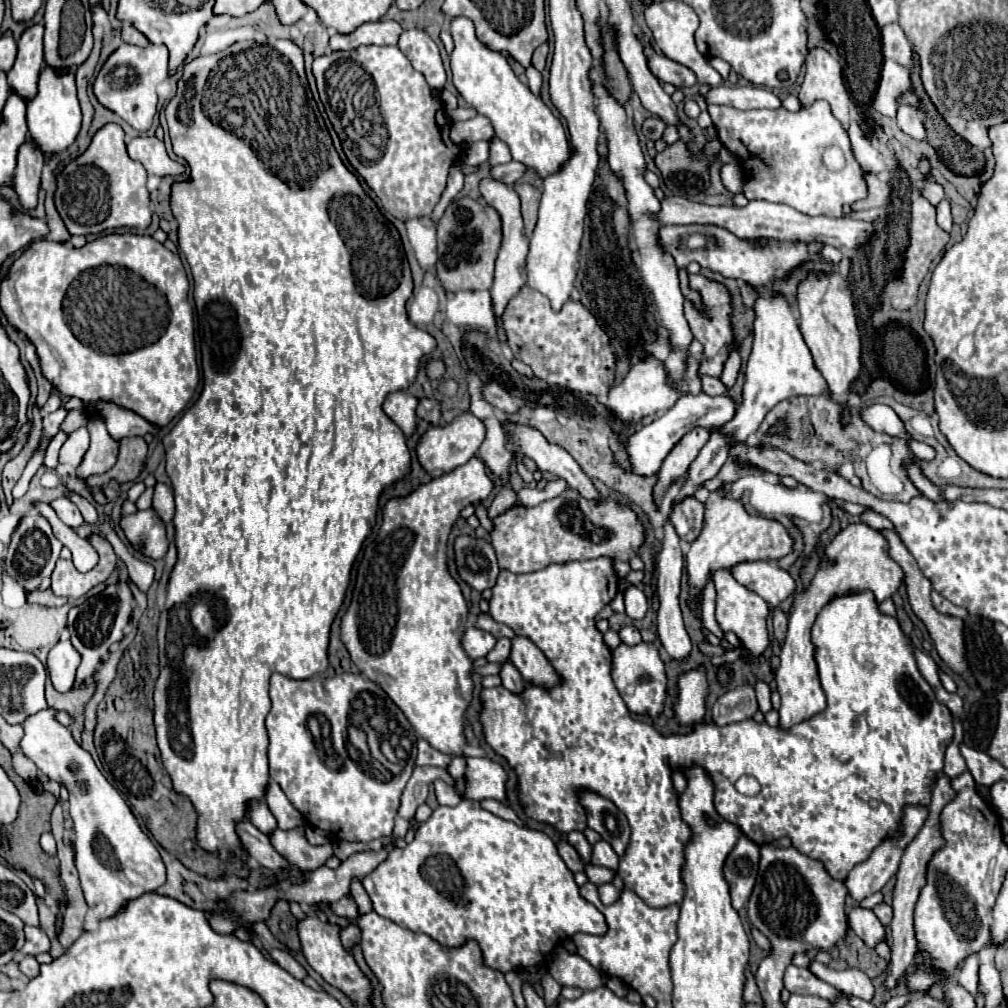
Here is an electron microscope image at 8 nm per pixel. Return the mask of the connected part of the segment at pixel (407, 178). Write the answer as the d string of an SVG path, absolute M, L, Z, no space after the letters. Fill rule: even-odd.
M361 45L361 47L357 47L357 49L353 49L353 51L333 51L331 55L321 55L321 57L317 57L317 59L313 61L313 75L315 75L315 79L317 79L317 89L319 89L319 97L321 97L321 101L323 101L323 105L325 105L325 111L327 111L327 115L329 115L329 119L331 119L331 123L333 123L333 127L335 127L335 131L337 131L337 135L339 135L339 139L341 139L341 145L343 145L343 151L345 151L345 155L347 155L347 159L349 159L349 161L351 161L351 165L353 165L353 167L355 167L355 169L357 169L359 173L361 173L361 177L363 177L363 179L367 181L367 185L369 185L369 187L371 187L371 189L373 189L373 191L377 193L377 197L379 197L379 199L383 201L383 207L385 207L387 211L391 211L391 215L393 215L393 217L397 217L397 219L403 219L403 221L407 221L407 219L413 219L413 217L425 217L425 215L429 215L429 213L431 213L431 211L435 209L435 205L437 205L437 201L441 199L441 193L445 191L445 183L447 183L447 173L449 173L449 167L451 167L451 163L453 163L455 159L459 159L459 153L461 153L461 147L459 147L459 145L455 145L455 143L451 143L451 139L449 139L449 135L447 135L447 137L443 137L443 135L441 135L441 129L439 129L439 125L447 125L447 131L449 131L449 121L447 121L447 117L445 117L445 113L443 113L443 107L439 105L439 99L435 99L435 97L431 95L431 89L429 89L429 85L427 85L427 81L425 81L425 77L421 77L421 73L417 73L417 71L413 69L413 65L411 65L411 61L409 61L409 59L407 59L407 57L405 57L405 55L403 55L403 53L399 51L399 47L395 47L395 45ZM355 63L357 63L357 65L361 65L361 67L365 69L365 73L367 73L367 75L371 75L371 79L373 79L373 85L375 85L375 93L377 93L377 105L379 105L379 111L381 111L381 113L385 113L385 127L387 127L387 133L389 133L389 139L387 139L387 147L385 147L385 151L383 151L383 147L381 147L381 153L383 153L383 157L381 157L381 159L375 159L375 157L361 157L361 153L359 153L359 151L361 151L363 147L369 147L369 145L367 145L367 143L369 143L369 141L367 141L367 137L369 137L369 135L371 135L373 131L367 131L367 129L365 129L365 143L351 143L351 139L349 139L349 131L351 131L349 127L351 127L351 125L341 125L341 107L339 107L339 105L341 105L341 97L339 97L339 93L341 93L341 89L339 89L339 79L341 79L341 73L345 73L345 71L347 71L347 69L349 69L351 65L355 65Z

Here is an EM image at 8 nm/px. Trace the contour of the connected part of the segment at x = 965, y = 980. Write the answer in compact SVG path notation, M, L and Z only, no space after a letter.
M969 955L965 957L965 961L961 963L955 979L969 991L969 993L977 993L977 971L979 971L979 961L977 961L977 955Z

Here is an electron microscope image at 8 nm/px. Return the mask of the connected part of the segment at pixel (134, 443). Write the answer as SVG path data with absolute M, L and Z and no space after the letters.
M143 437L121 439L119 457L117 457L117 463L113 465L113 469L105 475L97 475L97 477L87 479L87 485L91 485L95 489L95 499L99 503L105 503L105 497L101 495L101 487L107 485L109 479L117 479L121 483L133 481L141 473L145 457L147 457L147 443Z

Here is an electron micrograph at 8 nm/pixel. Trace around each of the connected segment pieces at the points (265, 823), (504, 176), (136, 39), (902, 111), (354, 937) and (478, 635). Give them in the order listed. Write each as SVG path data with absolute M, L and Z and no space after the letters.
M249 801L249 817L247 819L253 825L257 825L257 829L261 829L263 833L271 833L277 827L277 821L271 815L265 801Z
M511 161L511 163L507 163L507 165L495 165L495 167L491 169L491 175L511 187L517 179L521 179L521 177L525 175L525 171L527 171L525 165L521 165L519 161Z
M123 23L121 25L121 39L125 43L131 43L131 45L137 45L137 47L147 47L149 41L145 39L143 33L139 33L131 23Z
M899 105L897 107L897 121L899 121L901 131L909 133L911 137L915 137L915 139L925 139L927 137L923 121L919 117L919 111L913 109L913 105Z
M351 921L349 927L341 929L341 941L343 941L343 945L345 945L347 949L351 949L351 945L359 941L359 927L355 925L355 921Z
M469 627L461 639L461 645L471 659L485 657L495 647L495 643L497 643L497 639L491 633L485 633L475 627Z

